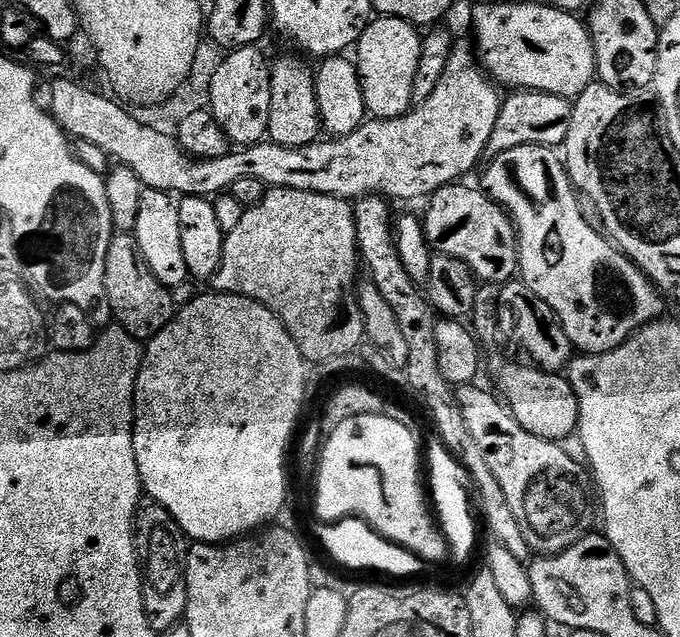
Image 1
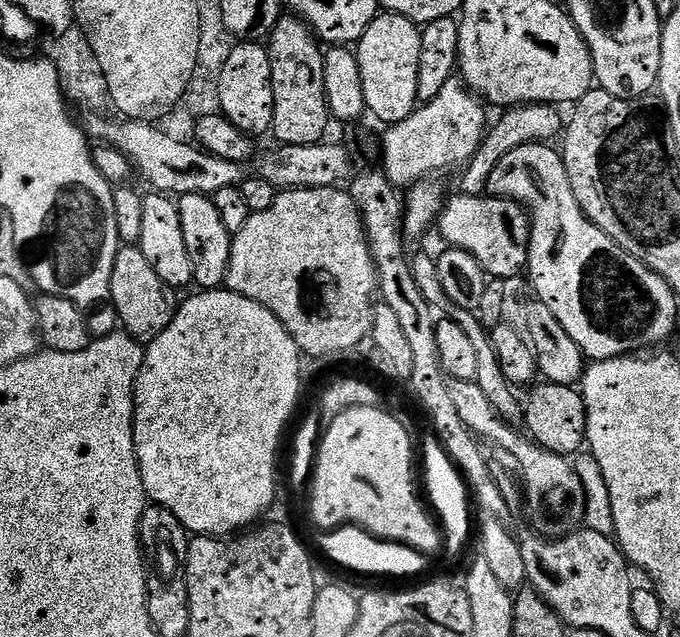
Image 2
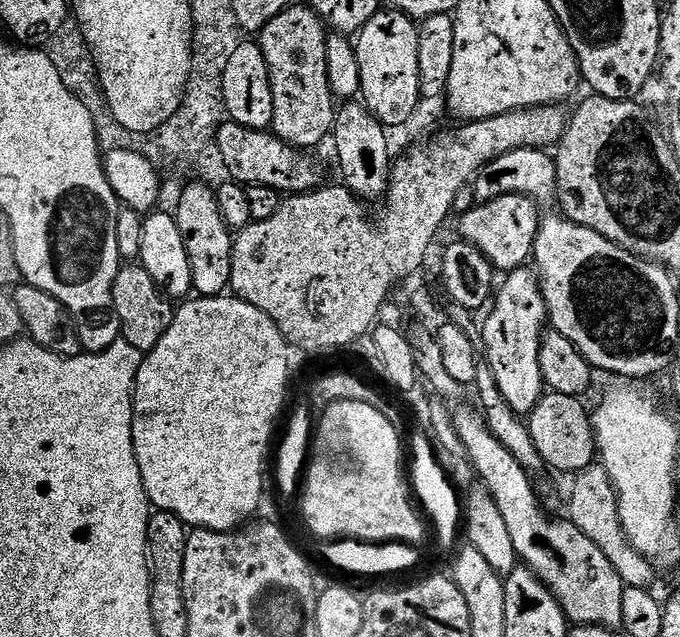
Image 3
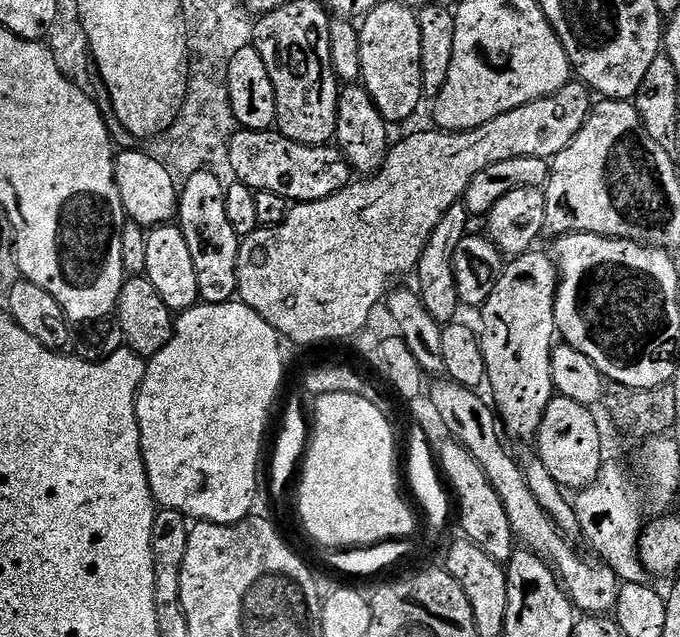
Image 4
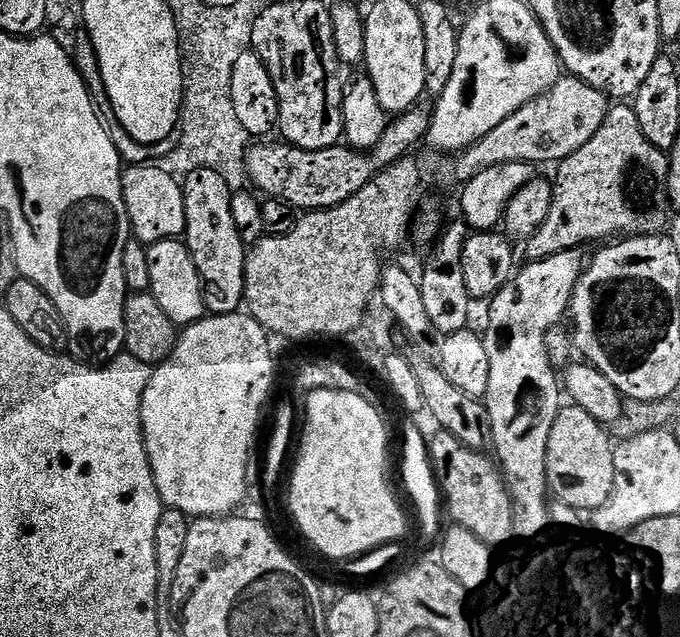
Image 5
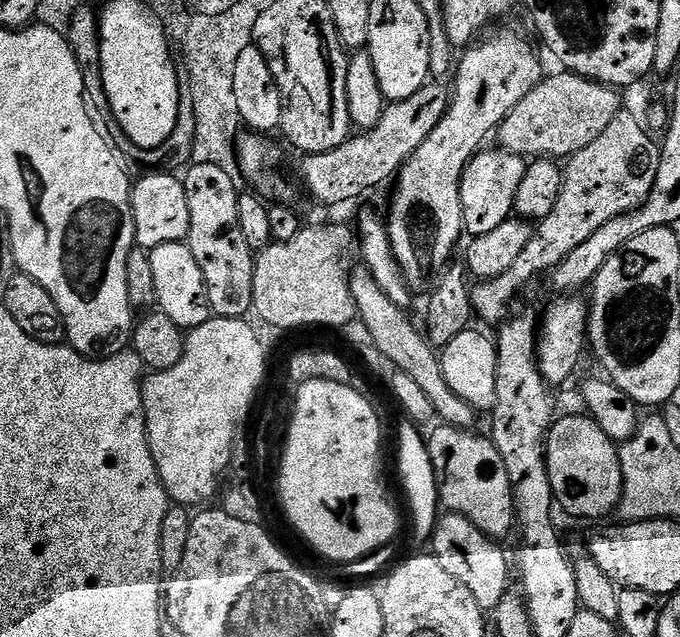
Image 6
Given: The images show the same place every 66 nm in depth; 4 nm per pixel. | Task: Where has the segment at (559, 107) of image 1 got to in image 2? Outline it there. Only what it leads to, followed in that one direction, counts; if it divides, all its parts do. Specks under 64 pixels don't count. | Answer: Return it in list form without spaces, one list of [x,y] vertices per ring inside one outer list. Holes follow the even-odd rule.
[[[522,104],[507,109],[503,113],[504,117],[487,129],[480,149],[474,153],[463,169],[465,172],[460,180],[459,191],[465,196],[485,195],[488,192],[488,179],[494,166],[498,166],[498,162],[502,162],[502,158],[506,158],[510,150],[527,144],[548,144],[556,135],[557,139],[566,128],[565,117],[560,117],[560,112],[559,107],[550,104]]]

